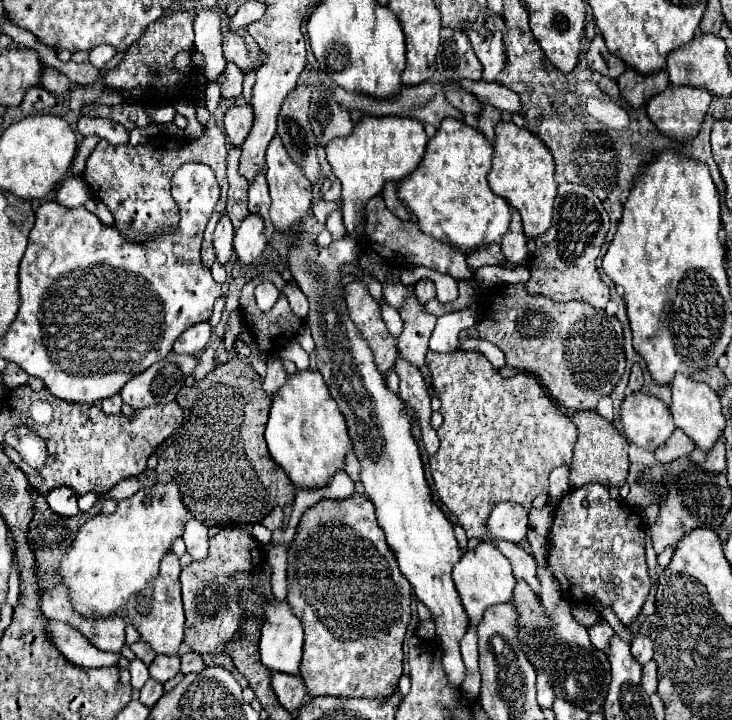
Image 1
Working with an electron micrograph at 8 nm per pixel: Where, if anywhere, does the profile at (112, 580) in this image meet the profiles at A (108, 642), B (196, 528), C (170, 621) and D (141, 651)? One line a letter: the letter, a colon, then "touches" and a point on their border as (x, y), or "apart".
A: touches (96, 619)
B: touches (184, 526)
C: touches (152, 579)
D: apart

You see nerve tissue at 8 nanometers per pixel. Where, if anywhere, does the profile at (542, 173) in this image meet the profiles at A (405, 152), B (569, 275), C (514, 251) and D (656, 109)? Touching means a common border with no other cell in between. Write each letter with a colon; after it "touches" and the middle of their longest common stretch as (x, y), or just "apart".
A: apart
B: touches (552, 214)
C: touches (521, 220)
D: apart

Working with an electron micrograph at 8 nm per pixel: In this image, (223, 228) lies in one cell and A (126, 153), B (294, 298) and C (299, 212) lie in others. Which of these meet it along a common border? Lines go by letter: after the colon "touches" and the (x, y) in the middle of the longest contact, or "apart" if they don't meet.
A: touches (213, 235)
B: apart
C: apart

